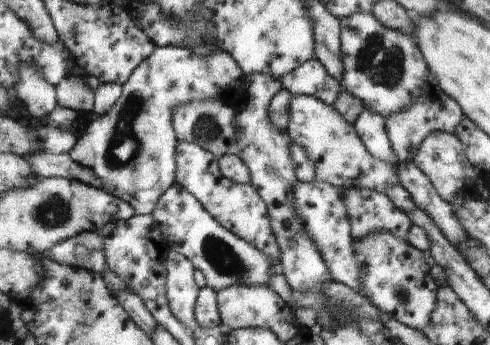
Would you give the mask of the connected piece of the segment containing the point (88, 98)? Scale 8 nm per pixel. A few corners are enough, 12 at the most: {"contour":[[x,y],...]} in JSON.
{"contour":[[81,73],[55,88],[58,104],[79,114],[93,110],[95,92]]}

